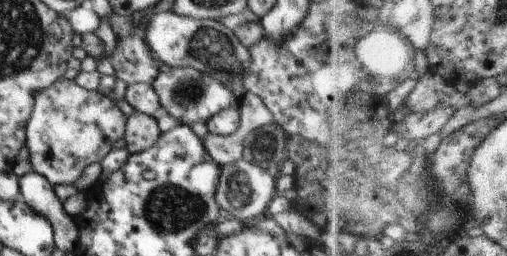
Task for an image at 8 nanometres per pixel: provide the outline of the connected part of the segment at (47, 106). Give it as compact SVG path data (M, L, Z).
M60 78L52 86L40 90L34 101L33 112L25 131L25 146L33 171L44 176L53 186L74 184L87 166L92 163L101 164L106 154L113 150L116 140L124 137L127 116L116 103L98 91L78 86L75 80Z

